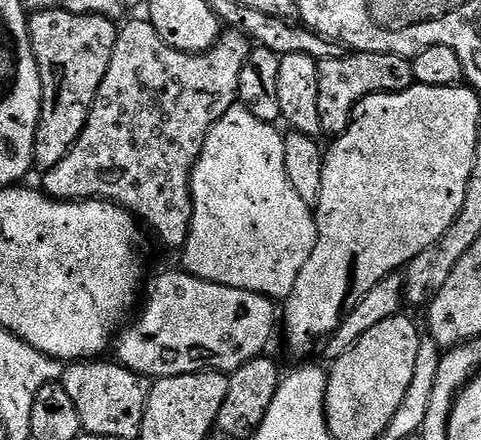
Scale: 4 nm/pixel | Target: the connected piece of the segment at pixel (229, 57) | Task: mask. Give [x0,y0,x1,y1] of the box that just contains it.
[42,19,253,251]

